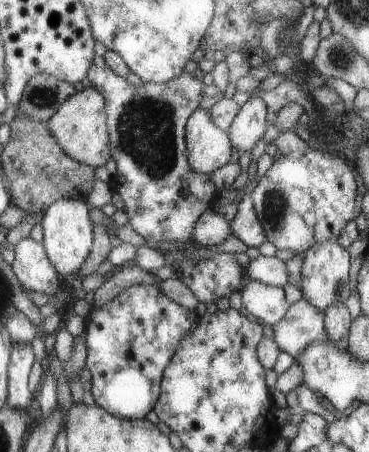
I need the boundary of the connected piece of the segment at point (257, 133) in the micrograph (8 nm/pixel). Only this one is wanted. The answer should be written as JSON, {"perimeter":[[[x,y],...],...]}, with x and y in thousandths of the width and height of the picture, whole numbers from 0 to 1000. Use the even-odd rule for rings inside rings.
{"perimeter":[[[694,204],[659,230],[621,288],[631,330],[642,330],[648,341],[680,336],[713,305],[724,292],[724,252],[724,230]]]}

